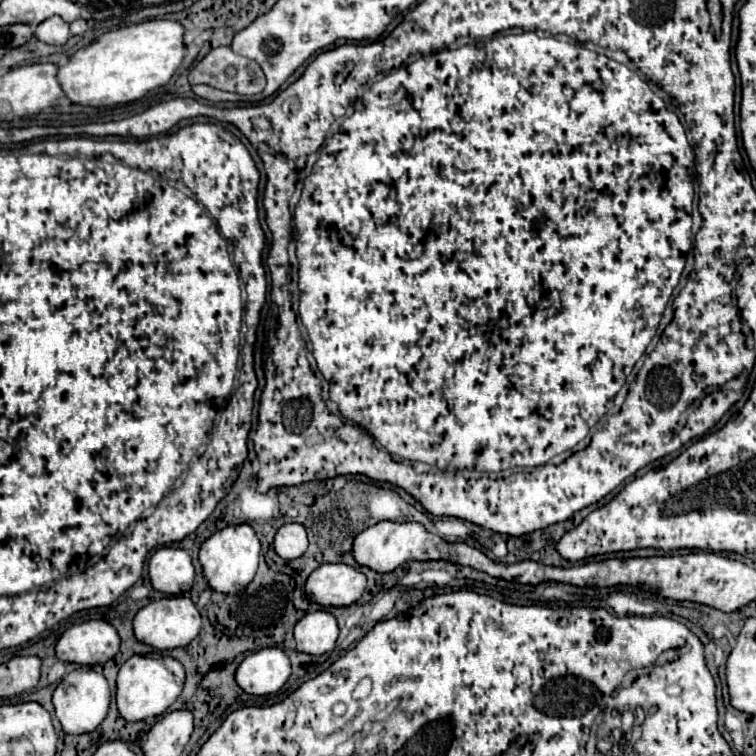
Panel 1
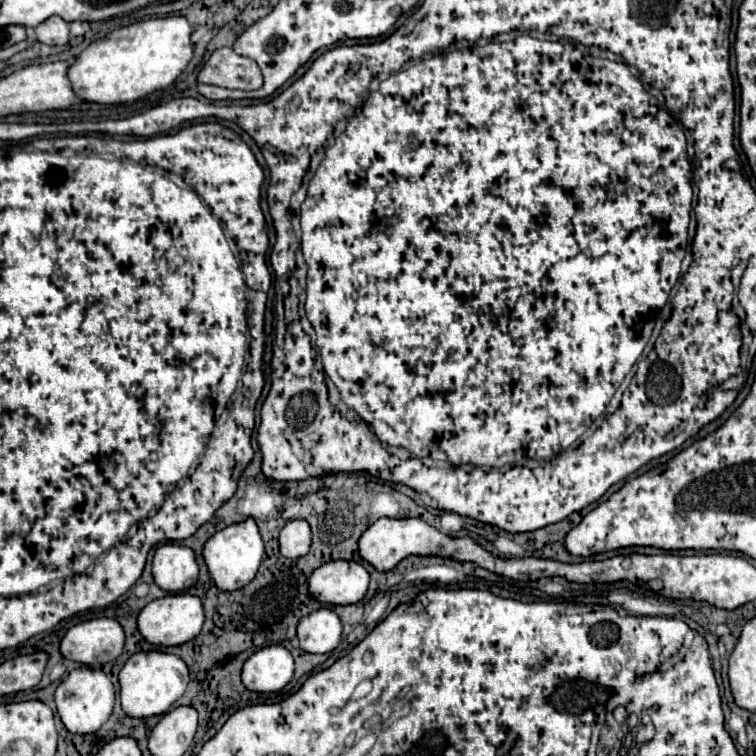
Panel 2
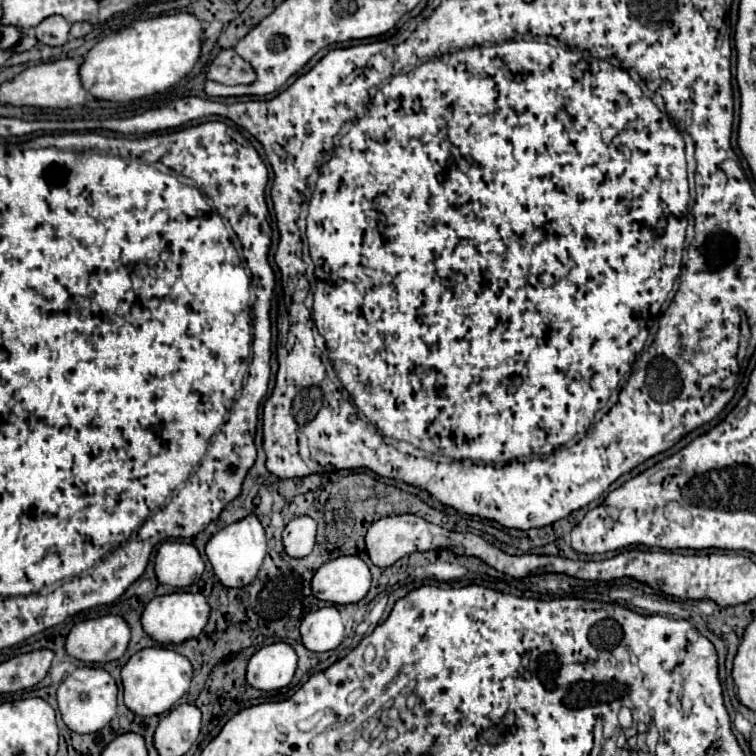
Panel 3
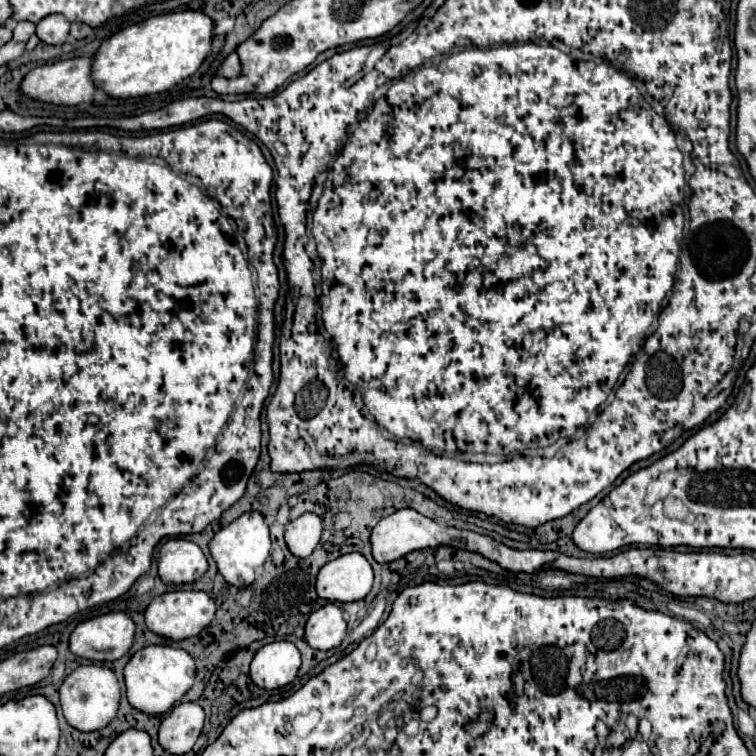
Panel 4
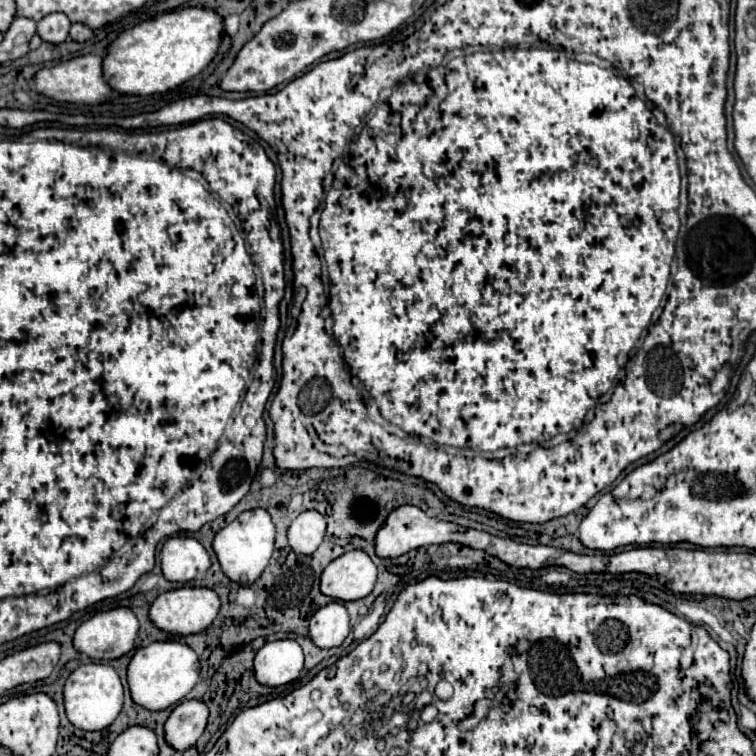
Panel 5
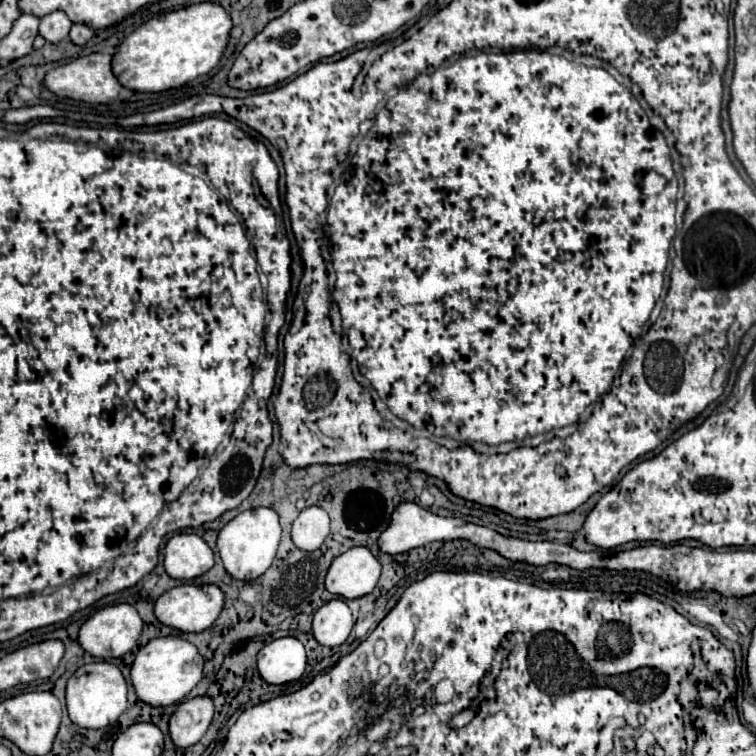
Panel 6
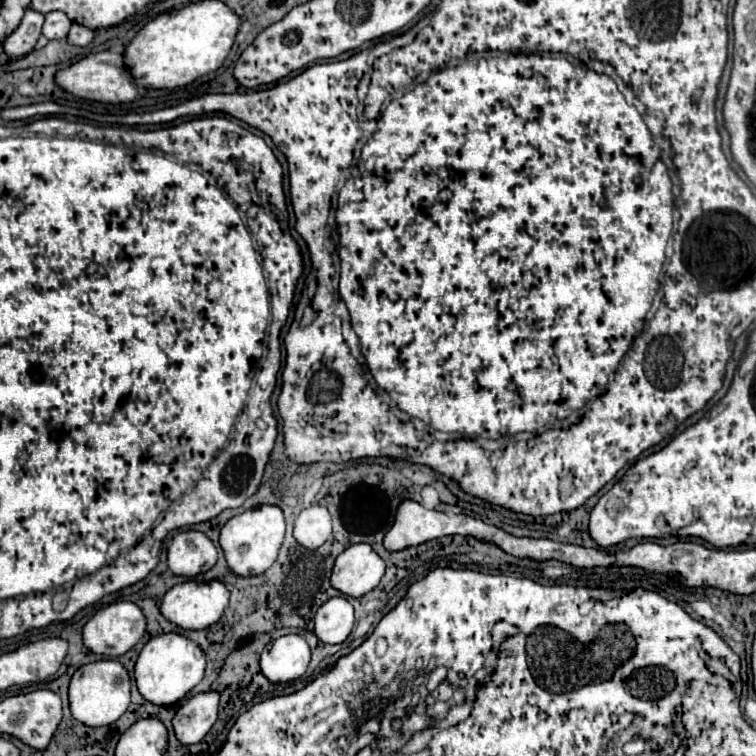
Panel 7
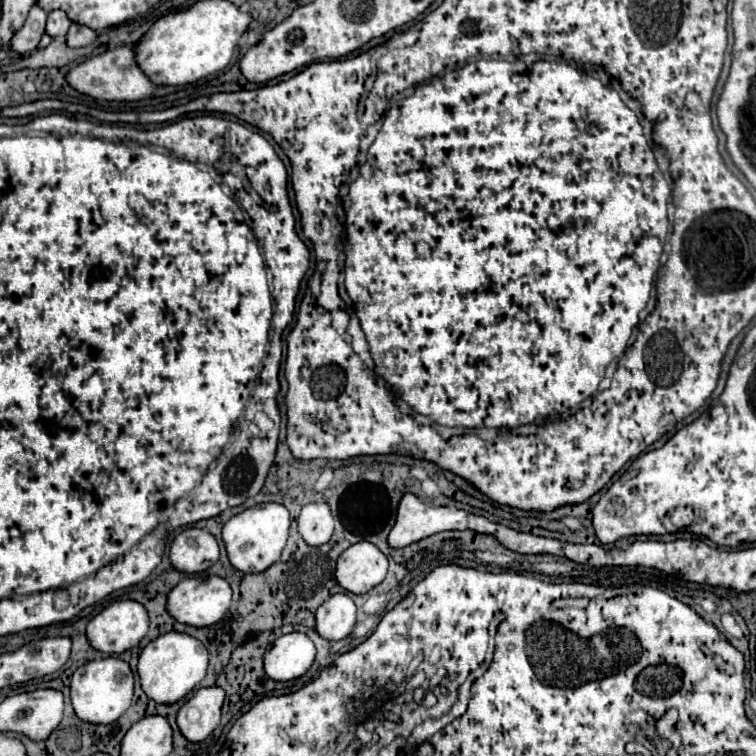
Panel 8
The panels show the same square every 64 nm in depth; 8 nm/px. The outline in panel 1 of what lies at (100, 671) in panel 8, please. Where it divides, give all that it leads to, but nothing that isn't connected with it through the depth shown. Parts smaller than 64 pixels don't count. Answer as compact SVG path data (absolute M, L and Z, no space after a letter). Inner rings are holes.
M92 668L72 670L54 690L54 708L56 708L56 716L58 716L64 732L68 732L68 734L94 732L108 714L110 698L112 698L110 686L100 672L96 672Z

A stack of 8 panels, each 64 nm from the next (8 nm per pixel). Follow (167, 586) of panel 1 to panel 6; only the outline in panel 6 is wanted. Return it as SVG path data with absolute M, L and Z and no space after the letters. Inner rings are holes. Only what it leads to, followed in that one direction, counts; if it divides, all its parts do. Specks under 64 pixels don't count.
M174 534L164 548L164 568L176 580L194 580L214 566L214 552L198 534Z

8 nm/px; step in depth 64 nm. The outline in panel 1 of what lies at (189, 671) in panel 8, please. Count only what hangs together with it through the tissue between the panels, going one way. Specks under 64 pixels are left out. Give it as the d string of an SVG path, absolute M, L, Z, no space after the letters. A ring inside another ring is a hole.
M132 656L128 658L118 672L116 680L116 704L120 710L120 716L124 720L136 722L136 720L146 720L164 714L170 704L180 696L184 688L184 666L174 660L174 658L164 658L164 656Z

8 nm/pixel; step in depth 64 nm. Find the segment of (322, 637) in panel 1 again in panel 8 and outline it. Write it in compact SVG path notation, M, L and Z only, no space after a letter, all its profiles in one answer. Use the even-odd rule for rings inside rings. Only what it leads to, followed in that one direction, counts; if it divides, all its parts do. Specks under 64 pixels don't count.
M334 594L316 610L316 632L326 640L346 638L354 622L356 604L348 594Z

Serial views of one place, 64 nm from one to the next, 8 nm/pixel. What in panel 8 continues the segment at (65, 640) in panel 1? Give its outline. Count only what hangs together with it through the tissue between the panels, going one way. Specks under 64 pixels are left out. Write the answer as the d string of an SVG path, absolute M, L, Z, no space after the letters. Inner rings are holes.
M120 600L96 614L88 624L90 644L106 654L122 654L148 634L148 612L136 600Z

